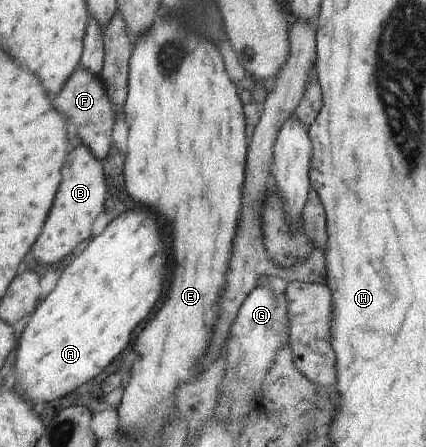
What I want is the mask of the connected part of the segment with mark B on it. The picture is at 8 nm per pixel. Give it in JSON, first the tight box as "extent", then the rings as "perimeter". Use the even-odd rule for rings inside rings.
{"extent":[31,143,109,268],"perimeter":[[[83,143],[69,151],[61,173],[62,180],[57,197],[46,217],[42,232],[31,249],[31,253],[35,255],[35,264],[39,263],[48,268],[60,266],[62,260],[65,260],[79,243],[91,237],[91,226],[105,209],[109,196],[103,168]]]}

